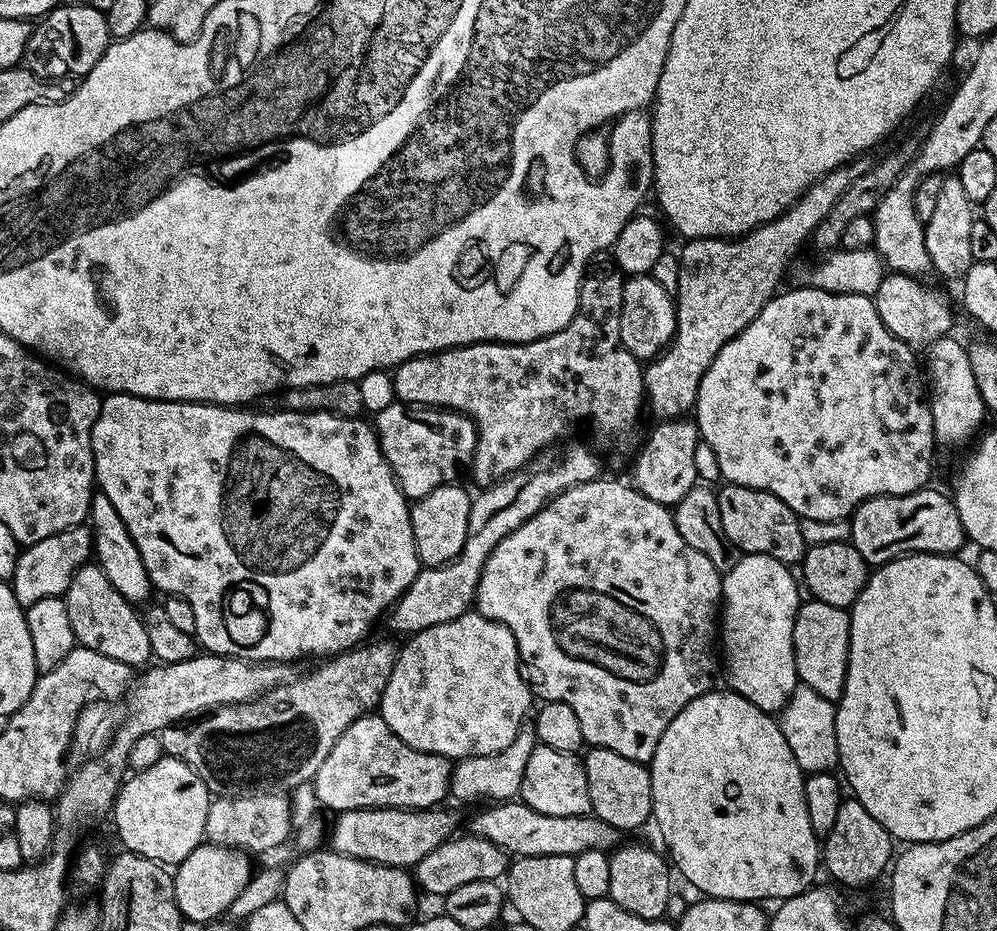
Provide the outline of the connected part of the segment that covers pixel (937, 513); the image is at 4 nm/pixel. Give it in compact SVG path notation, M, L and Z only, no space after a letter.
M932 486L919 488L905 496L875 496L866 502L862 502L852 511L851 544L856 547L858 554L869 566L888 564L891 560L897 560L899 556L910 556L913 552L933 552L939 556L959 553L960 547L966 544L962 518L958 518L958 510L951 495L943 496L935 492Z

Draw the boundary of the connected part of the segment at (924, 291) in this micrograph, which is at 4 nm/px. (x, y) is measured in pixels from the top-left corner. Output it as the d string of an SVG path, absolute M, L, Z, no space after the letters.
M889 271L874 297L878 318L882 318L886 330L890 330L894 338L909 344L913 350L926 350L953 331L951 302L938 289L924 282L914 276Z

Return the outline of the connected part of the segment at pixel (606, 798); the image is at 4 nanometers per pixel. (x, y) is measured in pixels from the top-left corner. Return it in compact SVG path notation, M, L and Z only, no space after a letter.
M593 747L583 753L582 759L586 786L590 790L591 815L602 818L602 822L610 822L610 826L622 834L628 834L652 820L652 774L648 764L622 758L622 754L614 754L614 750Z

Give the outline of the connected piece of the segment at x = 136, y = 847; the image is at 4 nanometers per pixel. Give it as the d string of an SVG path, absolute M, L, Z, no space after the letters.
M164 756L154 766L132 772L120 785L112 806L116 832L123 847L142 858L156 860L165 866L181 864L199 844L205 843L204 827L210 803L207 786L186 766L186 762Z

